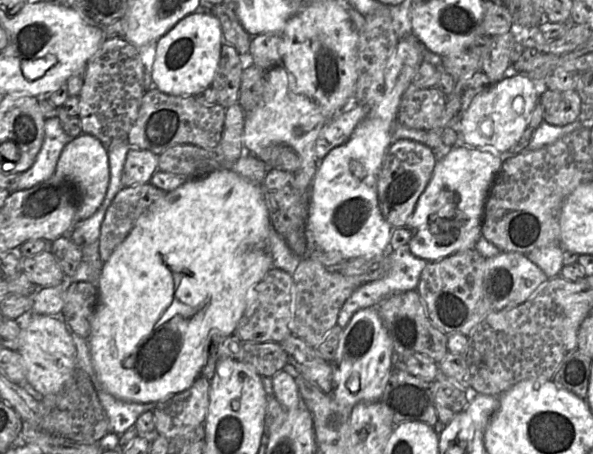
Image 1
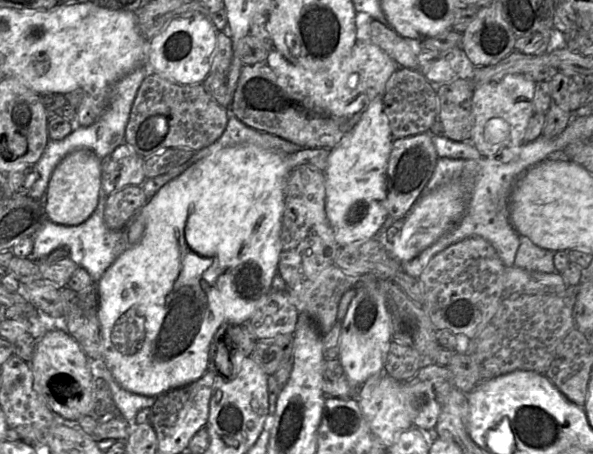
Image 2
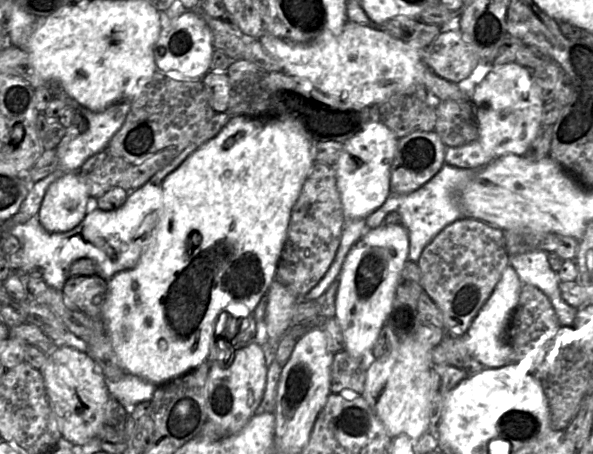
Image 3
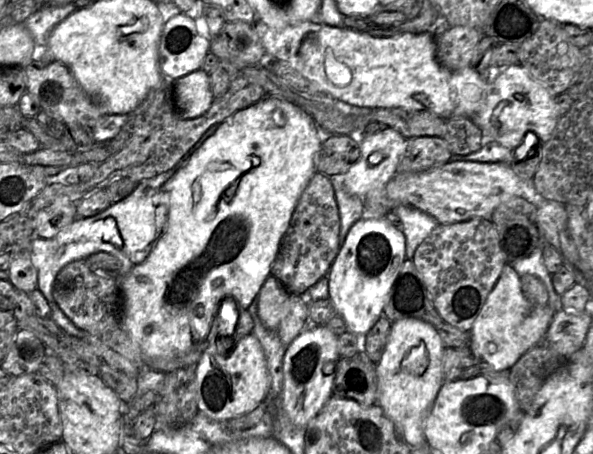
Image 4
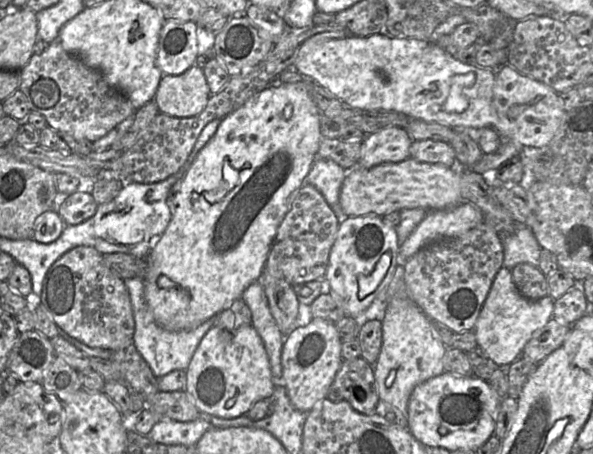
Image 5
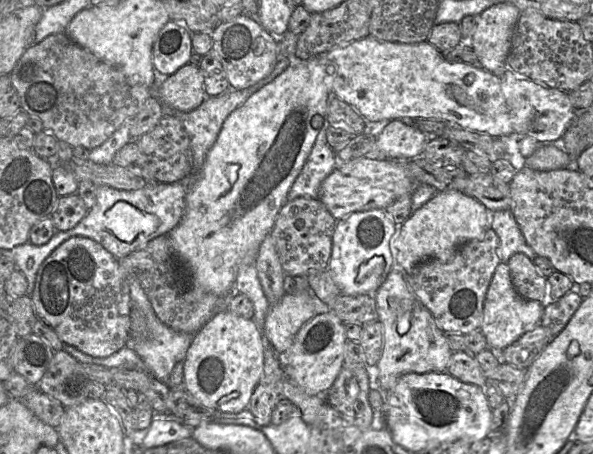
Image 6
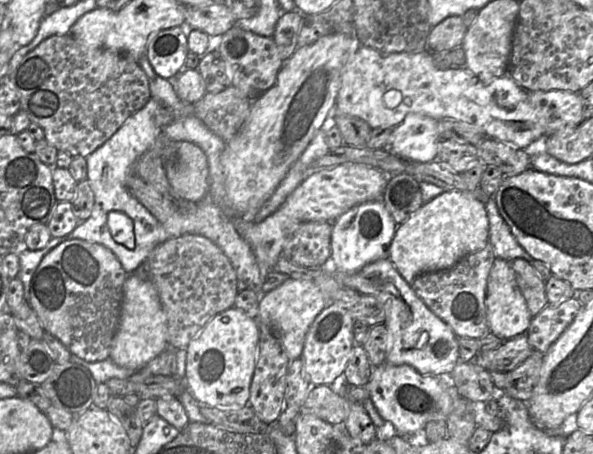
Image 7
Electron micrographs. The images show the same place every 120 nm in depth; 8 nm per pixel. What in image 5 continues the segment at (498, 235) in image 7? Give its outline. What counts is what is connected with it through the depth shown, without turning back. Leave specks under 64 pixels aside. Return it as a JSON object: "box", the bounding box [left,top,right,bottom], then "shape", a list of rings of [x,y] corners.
{"box":[502,225,542,269],"shape":[[[519,225],[514,233],[502,237],[503,266],[512,269],[519,263],[528,263],[538,268],[542,248],[532,231]]]}

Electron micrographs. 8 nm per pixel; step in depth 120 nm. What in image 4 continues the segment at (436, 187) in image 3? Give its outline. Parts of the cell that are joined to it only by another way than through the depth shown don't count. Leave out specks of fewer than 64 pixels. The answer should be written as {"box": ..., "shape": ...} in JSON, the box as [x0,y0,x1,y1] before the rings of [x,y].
{"box":[390,205,438,260],"shape":[[[397,205],[390,212],[401,220],[401,231],[406,243],[405,257],[412,260],[417,247],[438,226],[438,222],[429,214],[409,205]]]}

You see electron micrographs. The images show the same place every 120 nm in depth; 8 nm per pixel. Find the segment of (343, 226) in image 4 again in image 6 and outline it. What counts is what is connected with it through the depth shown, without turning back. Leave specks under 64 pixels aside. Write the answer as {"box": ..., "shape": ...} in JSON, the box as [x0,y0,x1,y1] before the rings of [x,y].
{"box":[287,130,338,201],"shape":[[[322,130],[288,192],[287,201],[299,197],[318,199],[321,184],[338,164],[335,151],[328,145],[325,130]]]}

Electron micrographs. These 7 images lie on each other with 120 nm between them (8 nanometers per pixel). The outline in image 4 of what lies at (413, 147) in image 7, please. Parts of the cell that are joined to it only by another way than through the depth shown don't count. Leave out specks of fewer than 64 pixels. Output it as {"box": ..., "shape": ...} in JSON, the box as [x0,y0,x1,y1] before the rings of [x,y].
{"box":[344,127,407,198],"shape":[[[391,127],[365,137],[359,145],[359,158],[344,174],[347,189],[361,198],[373,190],[382,190],[397,173],[406,147],[407,139]]]}

